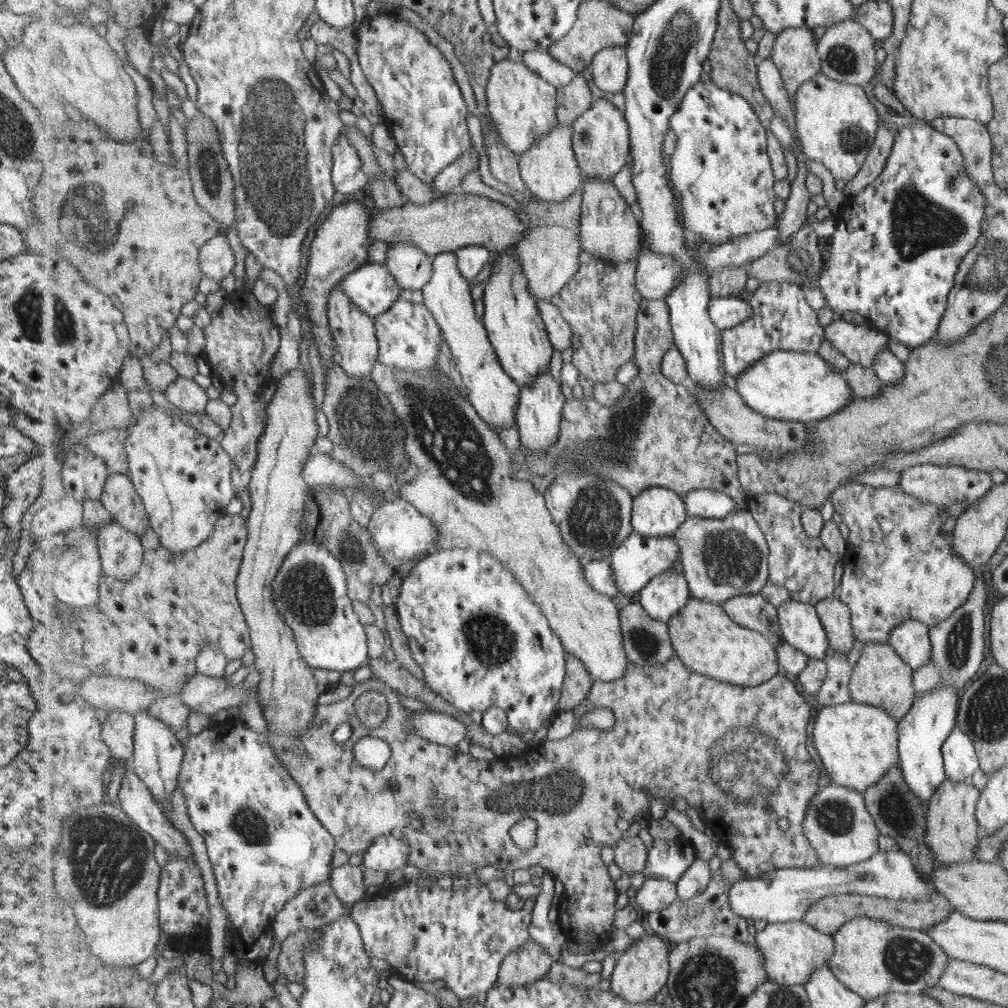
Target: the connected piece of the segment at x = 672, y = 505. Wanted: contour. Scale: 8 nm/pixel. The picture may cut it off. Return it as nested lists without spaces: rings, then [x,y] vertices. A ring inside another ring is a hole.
[[[649,487],[634,497],[634,531],[647,537],[672,537],[689,518],[686,501],[674,490]]]

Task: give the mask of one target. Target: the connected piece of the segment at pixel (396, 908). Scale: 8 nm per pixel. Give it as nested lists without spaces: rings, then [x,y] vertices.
[[[447,878],[436,879],[435,884],[430,883],[422,888],[416,886],[415,883],[405,884],[401,887],[386,887],[384,890],[379,891],[371,900],[363,899],[356,903],[351,908],[353,920],[359,925],[362,932],[362,939],[364,940],[365,948],[368,954],[381,960],[387,960],[397,975],[407,981],[411,982],[433,982],[434,980],[442,980],[445,982],[445,988],[451,990],[459,999],[475,1001],[475,996],[479,994],[486,994],[498,982],[500,968],[503,960],[507,958],[512,952],[519,950],[523,944],[530,940],[530,926],[533,920],[532,912],[526,911],[524,908],[519,910],[510,910],[503,902],[495,902],[493,896],[489,895],[487,886],[483,886],[481,890],[475,890],[472,886],[468,885],[466,879],[452,880]]]

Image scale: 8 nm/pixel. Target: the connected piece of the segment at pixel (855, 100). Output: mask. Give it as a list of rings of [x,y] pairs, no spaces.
[[[821,72],[797,91],[795,112],[806,156],[817,165],[827,167],[835,179],[853,180],[866,163],[879,130],[877,108],[863,87],[835,80]]]

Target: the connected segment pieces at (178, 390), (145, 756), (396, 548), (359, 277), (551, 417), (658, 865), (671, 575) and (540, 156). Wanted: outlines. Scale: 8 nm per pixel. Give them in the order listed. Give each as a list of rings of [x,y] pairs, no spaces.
[[[179,377],[166,391],[166,399],[181,411],[205,413],[209,396],[205,388],[197,385],[193,379]]]
[[[141,710],[135,715],[135,753],[130,761],[134,772],[141,778],[141,781],[151,789],[158,806],[163,808],[164,813],[173,813],[172,806],[173,792],[176,792],[179,785],[179,778],[182,774],[182,763],[184,762],[185,746],[175,738],[175,734],[169,730],[169,726],[161,720],[153,717],[147,710]]]
[[[398,498],[391,503],[380,504],[371,517],[369,530],[373,534],[380,555],[394,570],[399,570],[403,564],[413,562],[419,556],[427,557],[437,551],[435,549],[435,544],[439,540],[437,525],[433,523],[431,517],[419,512],[415,505],[407,502],[407,499]]]
[[[368,262],[343,279],[342,288],[359,309],[373,318],[391,309],[402,299],[399,282],[385,263]]]
[[[550,371],[537,375],[535,383],[523,387],[520,393],[520,404],[517,411],[517,425],[520,430],[520,441],[531,451],[541,451],[557,441],[562,427],[563,406],[565,394],[561,385]]]
[[[675,838],[670,842],[654,840],[648,850],[647,878],[676,883],[693,864],[696,854],[690,841]]]
[[[671,568],[651,579],[641,590],[639,602],[651,617],[670,622],[689,603],[691,596],[687,577]]]
[[[561,123],[541,139],[533,143],[521,158],[521,176],[533,192],[540,192],[539,197],[547,201],[563,202],[573,192],[579,190],[585,181],[583,171],[579,167],[578,156],[575,154],[573,140],[574,125]]]

